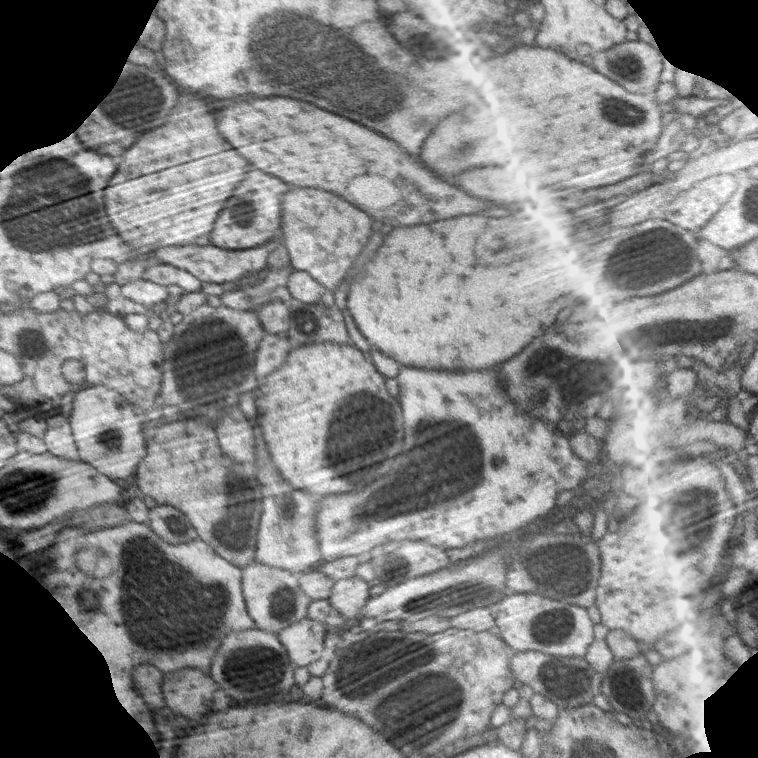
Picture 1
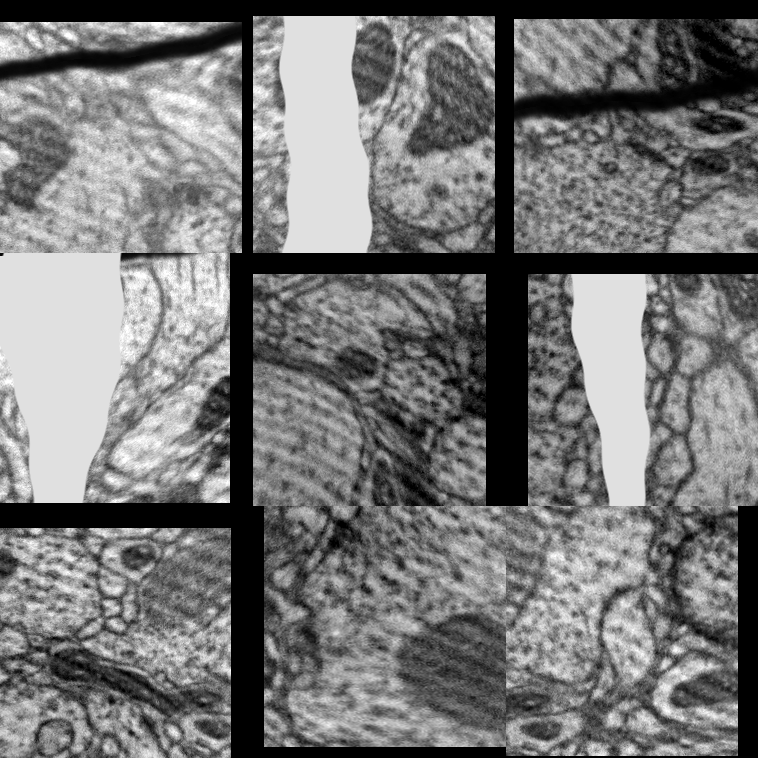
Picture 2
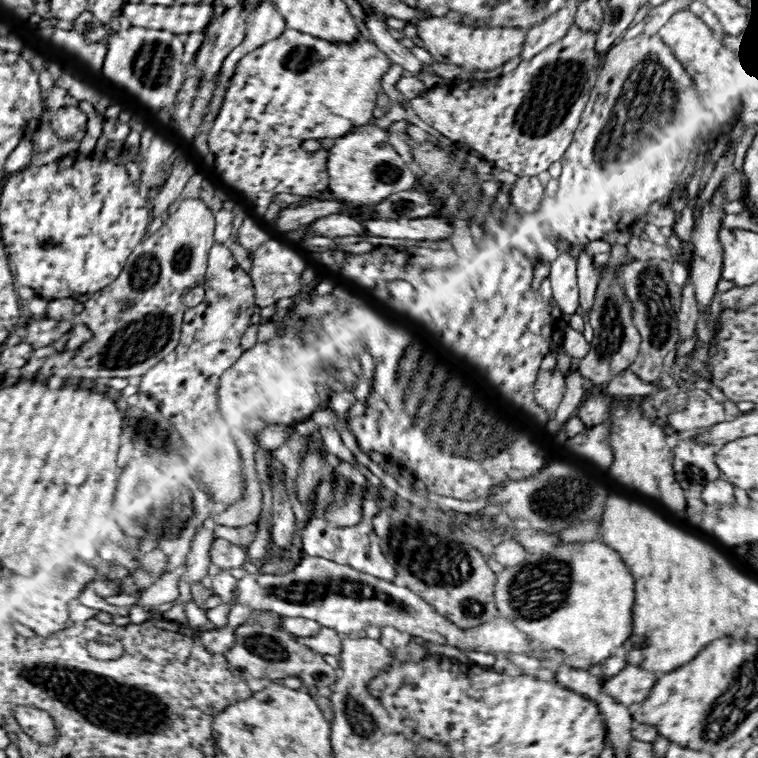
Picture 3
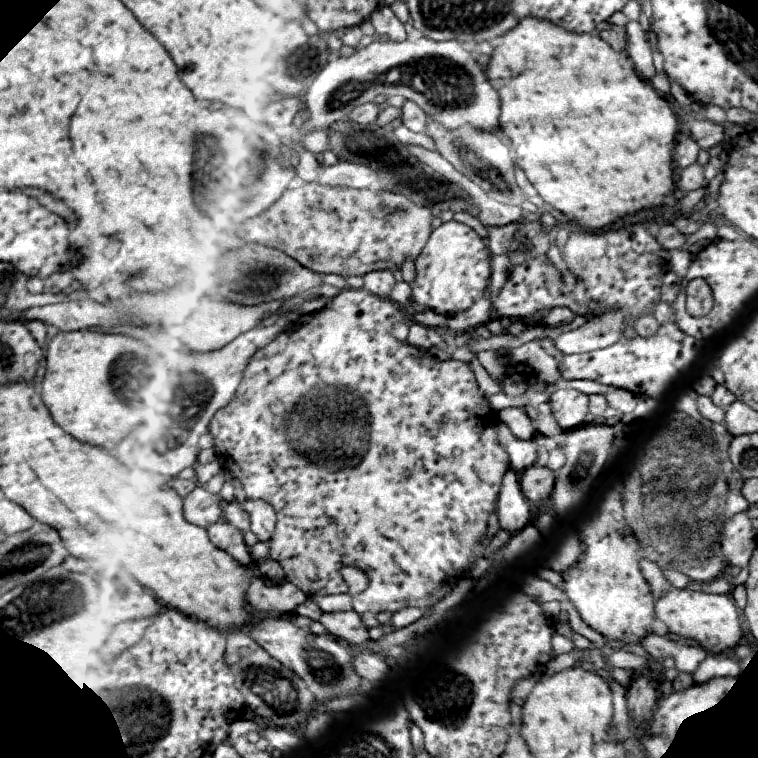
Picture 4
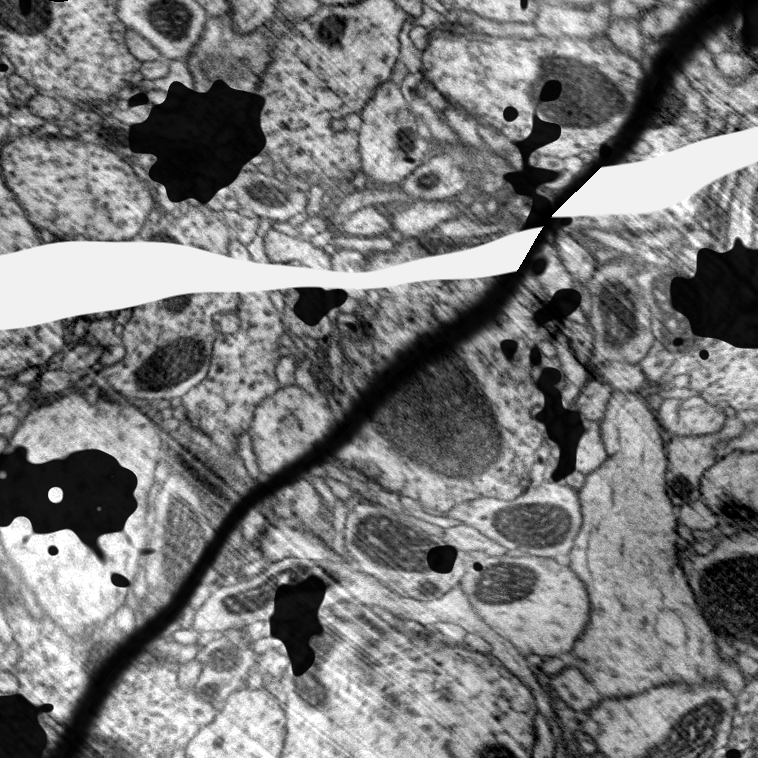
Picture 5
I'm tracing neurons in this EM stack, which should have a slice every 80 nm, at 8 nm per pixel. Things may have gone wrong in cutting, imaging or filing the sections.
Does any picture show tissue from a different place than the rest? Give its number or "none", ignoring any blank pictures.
1

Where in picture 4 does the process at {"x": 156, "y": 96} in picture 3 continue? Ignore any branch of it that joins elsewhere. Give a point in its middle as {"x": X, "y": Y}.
{"x": 750, "y": 454}

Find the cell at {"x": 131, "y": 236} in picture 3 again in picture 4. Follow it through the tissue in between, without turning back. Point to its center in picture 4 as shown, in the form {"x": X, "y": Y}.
{"x": 740, "y": 273}

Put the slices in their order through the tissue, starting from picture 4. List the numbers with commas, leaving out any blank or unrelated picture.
4, 2, 5, 3

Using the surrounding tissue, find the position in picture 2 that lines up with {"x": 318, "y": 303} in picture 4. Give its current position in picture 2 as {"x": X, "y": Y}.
{"x": 76, "y": 41}

